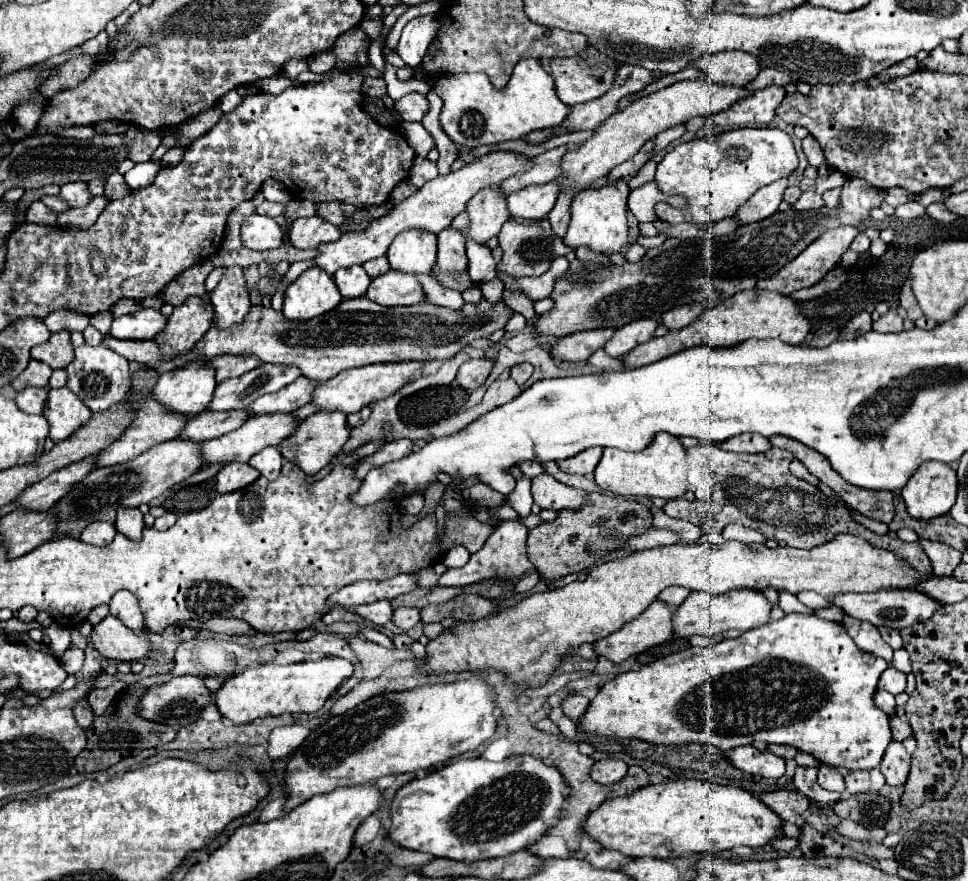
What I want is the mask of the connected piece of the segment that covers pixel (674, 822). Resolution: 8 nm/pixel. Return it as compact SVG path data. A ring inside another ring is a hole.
M678 779L666 781L658 785L646 785L636 789L632 795L614 797L604 801L594 813L588 813L582 833L586 833L592 841L602 845L604 849L618 851L626 857L656 857L656 859L674 859L692 853L716 853L724 849L732 849L736 845L746 847L762 847L768 845L770 839L778 837L776 829L782 827L782 821L774 815L774 811L766 811L758 797L740 787L724 787L716 783L708 783L702 779Z

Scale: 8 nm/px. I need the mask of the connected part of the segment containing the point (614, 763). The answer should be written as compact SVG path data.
M618 757L600 759L590 769L590 777L600 785L618 783L618 781L622 781L622 777L626 777L626 763L622 759L618 759Z

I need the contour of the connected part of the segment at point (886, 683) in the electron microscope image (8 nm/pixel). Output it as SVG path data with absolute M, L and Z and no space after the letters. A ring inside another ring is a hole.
M888 667L882 675L880 675L880 685L878 689L886 689L888 693L892 695L898 695L906 689L906 673L894 669L894 667Z

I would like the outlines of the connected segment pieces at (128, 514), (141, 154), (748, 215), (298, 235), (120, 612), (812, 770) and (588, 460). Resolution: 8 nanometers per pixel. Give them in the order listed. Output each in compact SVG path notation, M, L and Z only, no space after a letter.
M118 507L118 517L114 527L126 535L132 541L138 541L142 537L142 529L144 529L144 521L142 521L142 513L136 507Z
M134 125L124 133L126 135L126 146L128 158L134 163L144 163L152 159L152 153L160 145L162 136L153 130L136 129Z
M778 179L762 189L758 189L752 195L750 203L746 203L746 207L740 207L736 211L738 219L742 219L742 223L754 223L754 221L760 221L760 219L774 215L778 205L782 203L786 187L788 187L788 179Z
M318 215L308 219L296 219L290 225L288 239L296 249L314 249L322 243L332 243L340 239L340 229L332 223L320 219Z
M116 591L114 597L108 603L110 615L118 617L126 627L130 627L136 635L140 635L144 629L142 611L138 607L138 599L130 591Z
M798 767L794 777L792 777L792 783L794 787L806 795L808 799L812 801L818 801L818 803L826 803L826 805L832 805L834 801L840 799L840 795L834 795L822 787L818 787L816 783L816 773L818 773L818 767Z
M592 447L592 449L586 449L582 451L580 455L574 455L566 461L558 461L558 467L566 473L576 473L576 475L586 475L586 473L592 473L594 467L598 465L598 459L602 457L602 447Z

